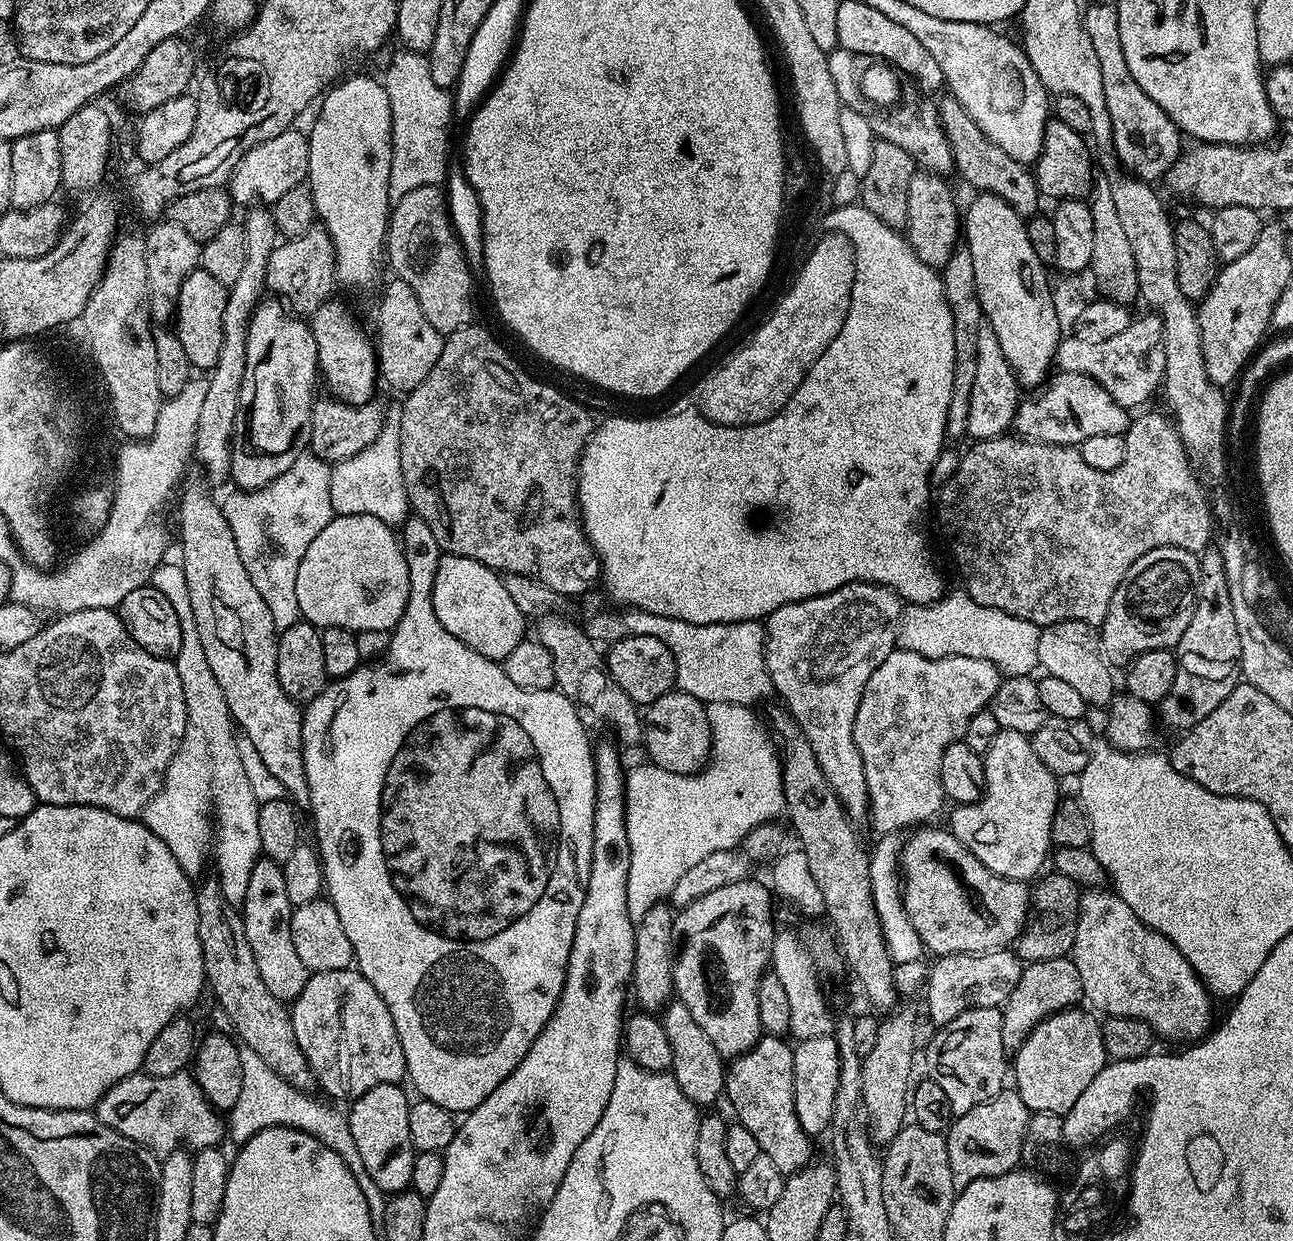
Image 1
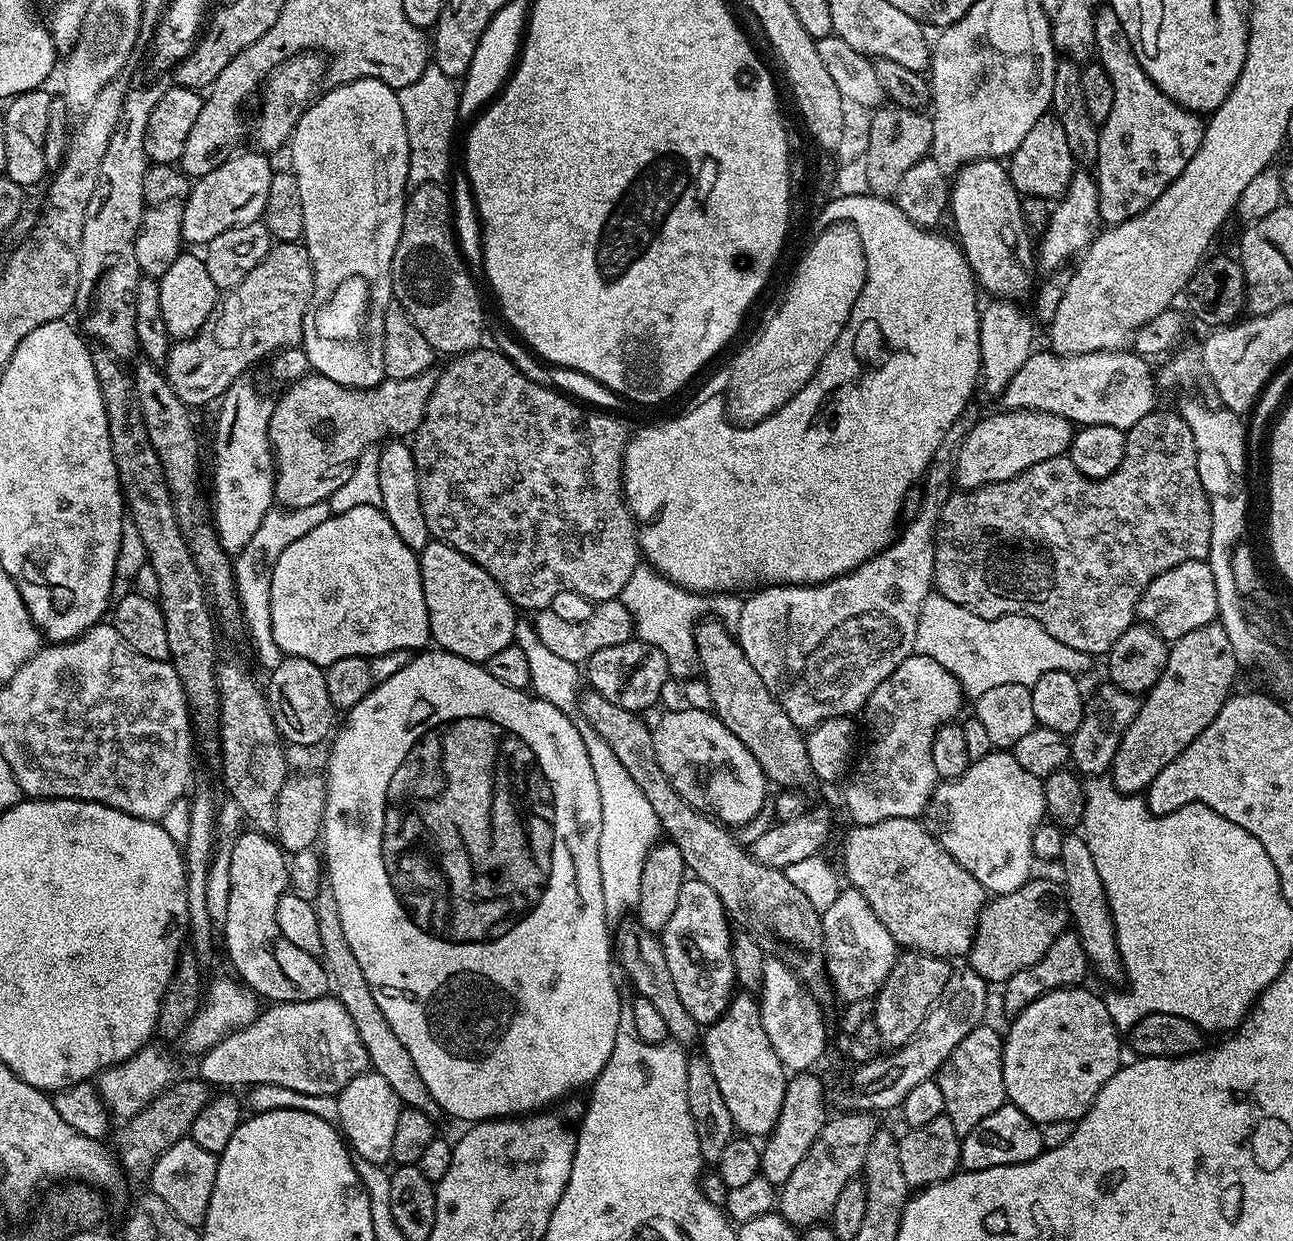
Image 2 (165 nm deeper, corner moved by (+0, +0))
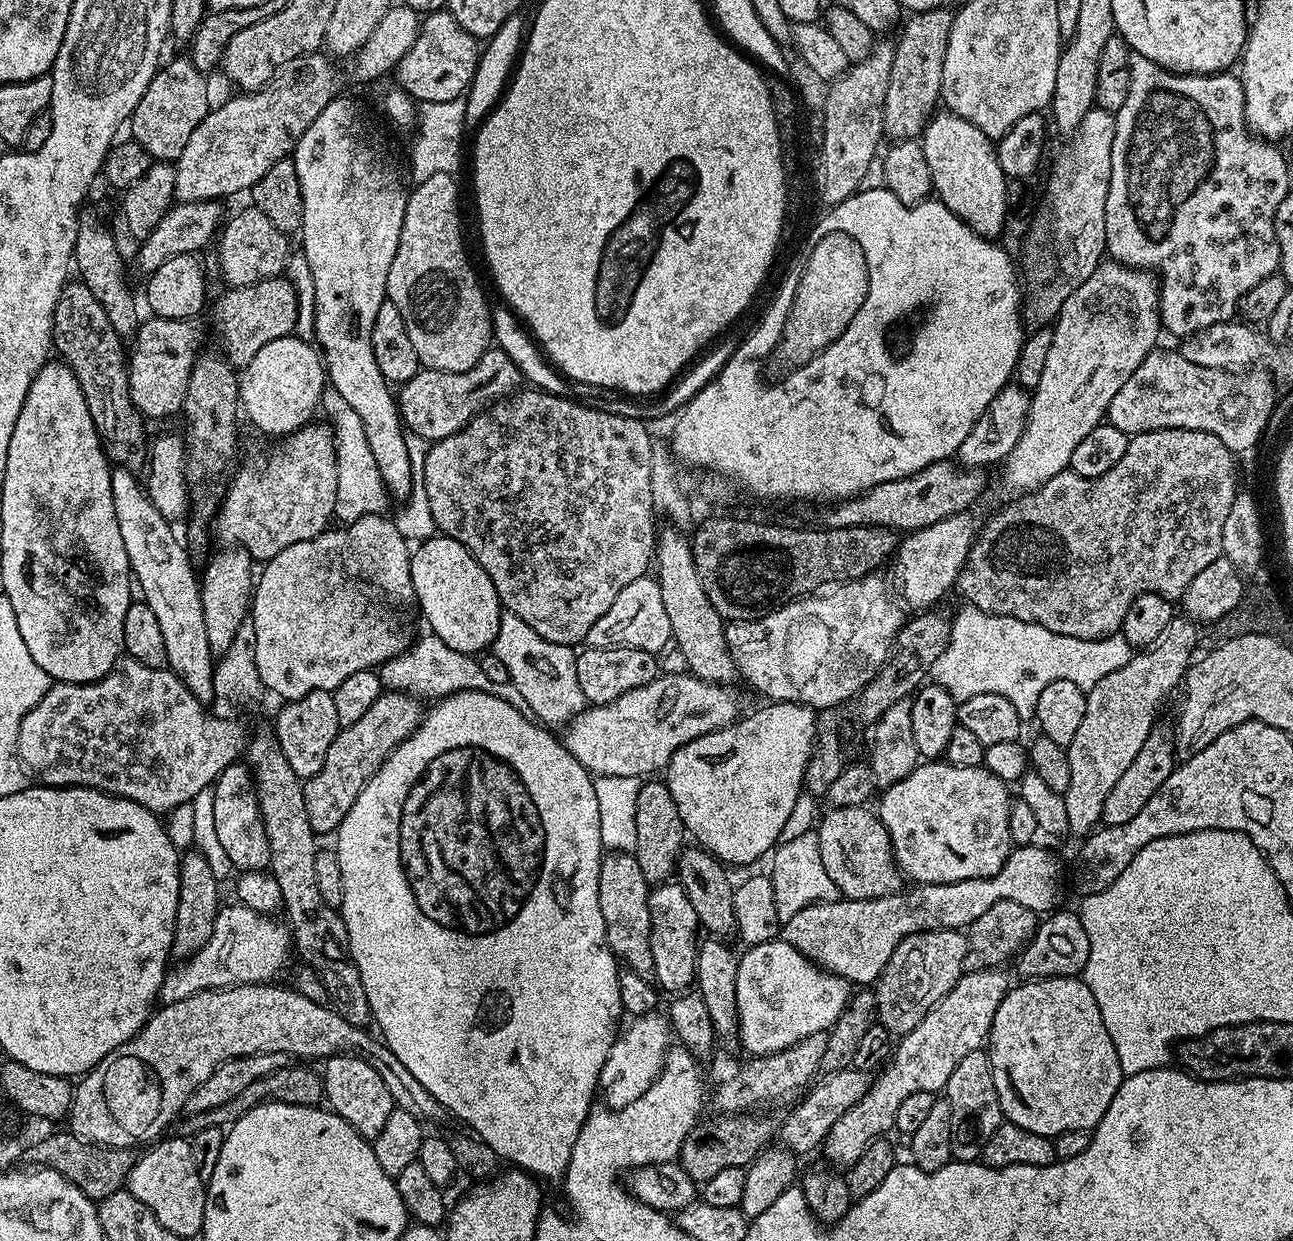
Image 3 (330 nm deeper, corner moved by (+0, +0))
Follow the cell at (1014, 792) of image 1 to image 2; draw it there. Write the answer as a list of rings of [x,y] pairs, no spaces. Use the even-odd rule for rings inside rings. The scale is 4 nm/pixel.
[[[993,750],[986,754],[986,758],[972,761],[957,780],[937,783],[926,809],[926,827],[932,837],[950,858],[954,858],[954,862],[958,862],[958,866],[962,866],[962,870],[969,872],[984,887],[985,893],[993,897],[1005,896],[1028,883],[1033,875],[1034,830],[1038,830],[1045,820],[1043,779],[1022,770],[1008,750]]]

